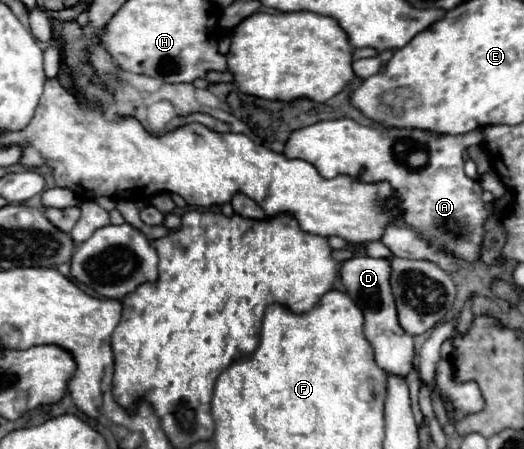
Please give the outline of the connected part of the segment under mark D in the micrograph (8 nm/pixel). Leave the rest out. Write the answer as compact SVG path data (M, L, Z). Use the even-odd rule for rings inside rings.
M366 254L346 260L340 268L340 280L348 296L364 314L364 334L374 348L376 364L388 372L404 376L410 372L414 362L414 338L402 330L398 324L398 314L394 308L394 294L390 292L390 260L370 258Z

